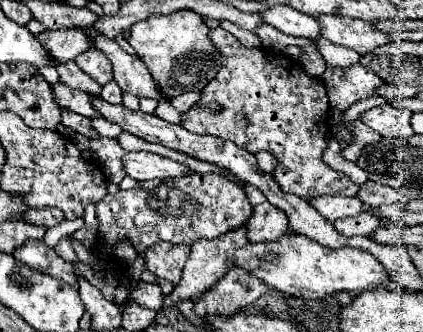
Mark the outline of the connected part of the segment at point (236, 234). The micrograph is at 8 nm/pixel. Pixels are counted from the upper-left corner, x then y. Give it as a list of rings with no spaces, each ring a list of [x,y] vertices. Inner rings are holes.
[[[237,228],[233,232],[227,232],[215,240],[201,240],[201,242],[195,242],[191,246],[191,256],[183,268],[183,276],[181,276],[181,282],[173,288],[171,294],[165,296],[163,300],[163,306],[171,308],[171,306],[177,306],[179,302],[183,300],[193,300],[197,296],[201,296],[203,292],[207,292],[219,278],[223,278],[227,274],[227,270],[233,266],[233,256],[237,252],[237,248],[243,248],[247,246],[249,240],[245,236],[245,228]]]

